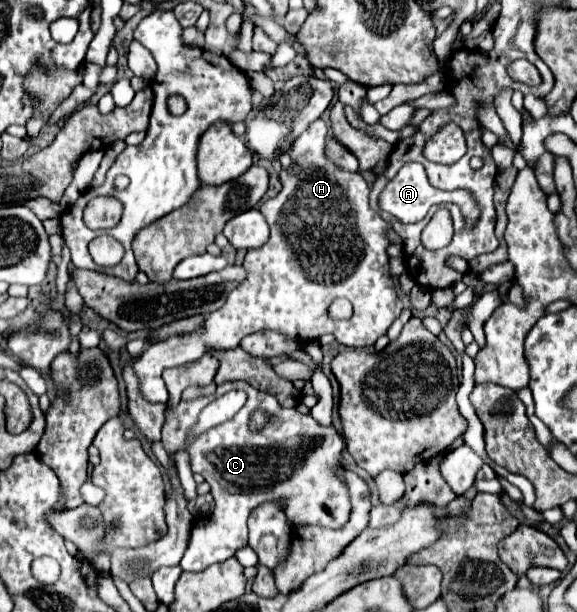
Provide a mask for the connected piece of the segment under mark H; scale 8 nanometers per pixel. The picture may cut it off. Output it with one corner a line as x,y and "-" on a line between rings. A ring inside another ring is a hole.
317,118
291,144
289,154
293,162
289,168
283,168
279,172
283,190
275,198
259,206
261,214
269,222
271,238
261,248
247,250
247,256
243,262
243,268
247,270
247,280
241,282
227,296
225,306
205,316
201,330
193,334
185,334
185,336
173,336
165,342
153,344
143,352
141,360
135,362
135,372
141,380
141,392
147,400
163,402
163,404
167,402
169,392
161,378
161,372
165,368
199,360
203,352
209,352
209,350
237,348
239,342
253,332
279,330
287,334
289,338
295,338
297,342
317,340
319,336
329,332
343,346
365,348
365,346
373,346
379,336
387,334
393,320
401,314
403,302
397,296
397,284
391,276
389,254
387,254
387,248
391,244
387,238
387,234
391,232
391,224
371,210
369,206
371,186
365,182
365,178
361,174
339,168
333,160
327,158
327,152
325,152
327,138
329,138
329,128
321,118
-
339,296
349,298
353,304
353,316
349,320
331,320
327,316
329,304

